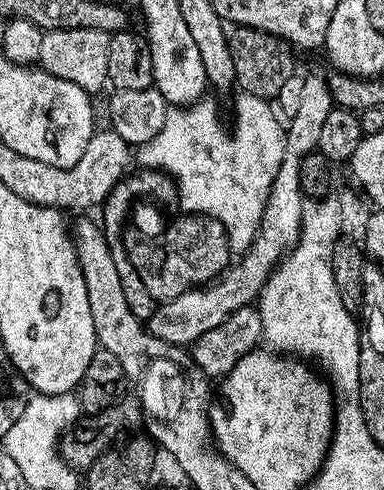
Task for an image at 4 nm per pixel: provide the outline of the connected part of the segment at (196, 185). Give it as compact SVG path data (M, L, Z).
M240 92L237 101L237 117L233 125L233 133L225 131L215 120L215 107L209 97L203 97L192 105L179 105L170 108L164 119L163 127L152 141L140 144L134 150L134 164L138 168L156 169L177 178L177 195L179 203L186 214L204 214L220 220L229 239L232 252L244 254L253 243L257 230L263 220L266 202L274 179L282 164L283 153L286 152L283 123L272 114L272 104L258 95Z

